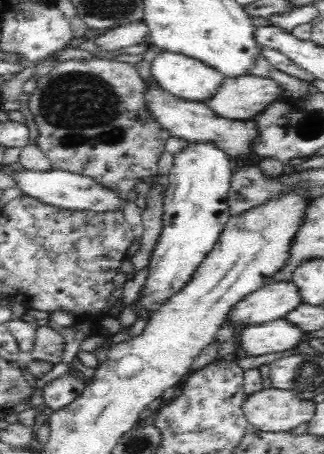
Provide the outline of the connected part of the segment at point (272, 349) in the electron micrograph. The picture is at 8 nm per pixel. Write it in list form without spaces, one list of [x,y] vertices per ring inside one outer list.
[[[281,318],[260,325],[248,325],[240,333],[238,344],[248,356],[280,353],[306,340],[305,331]]]

